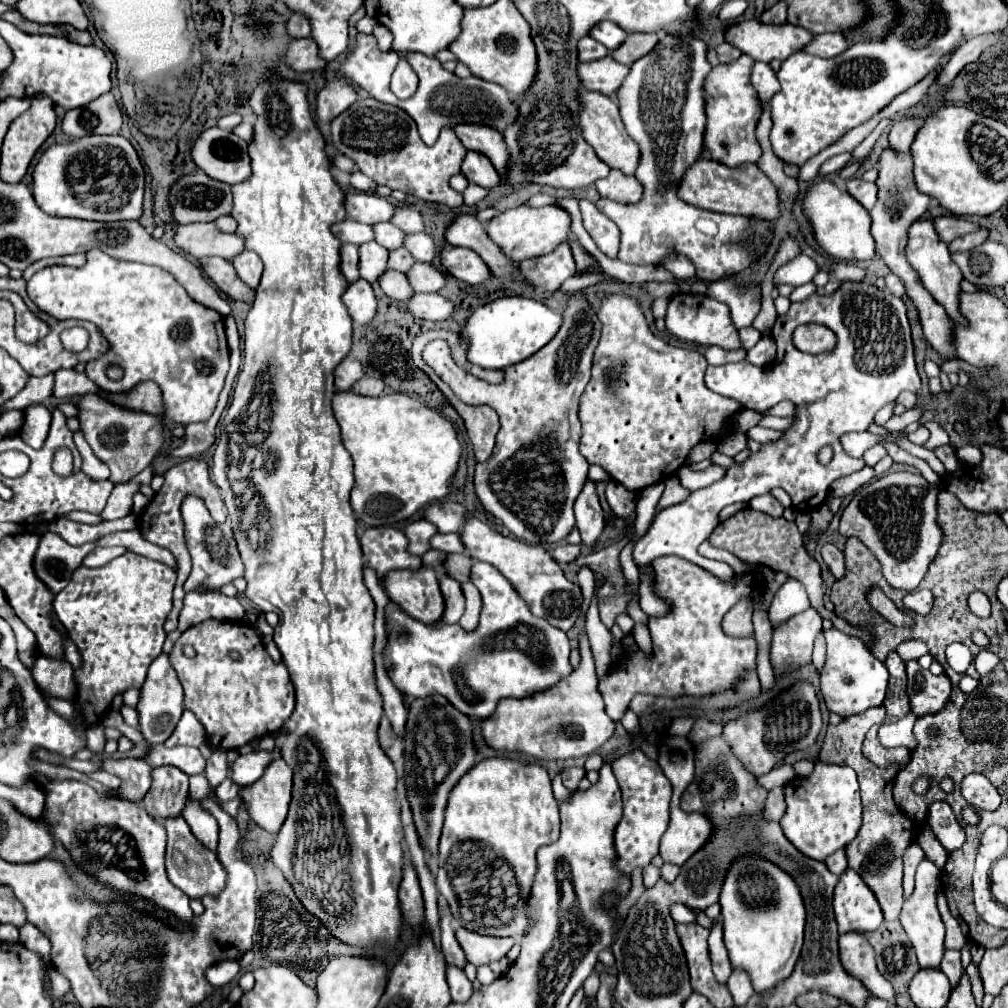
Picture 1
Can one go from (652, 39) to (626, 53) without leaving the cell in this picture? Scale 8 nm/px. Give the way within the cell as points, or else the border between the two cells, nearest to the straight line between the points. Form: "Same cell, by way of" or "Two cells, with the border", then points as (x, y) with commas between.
Same cell, by way of (636, 45)

